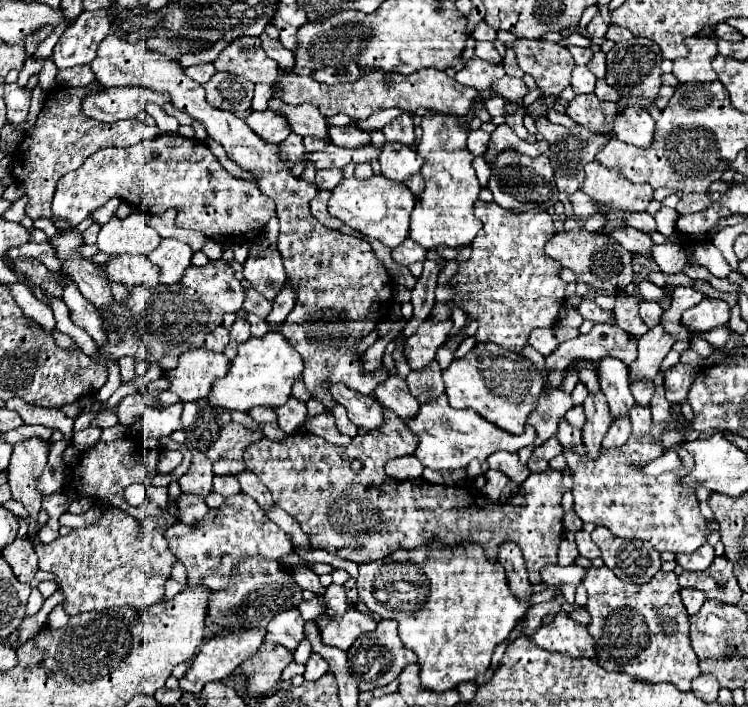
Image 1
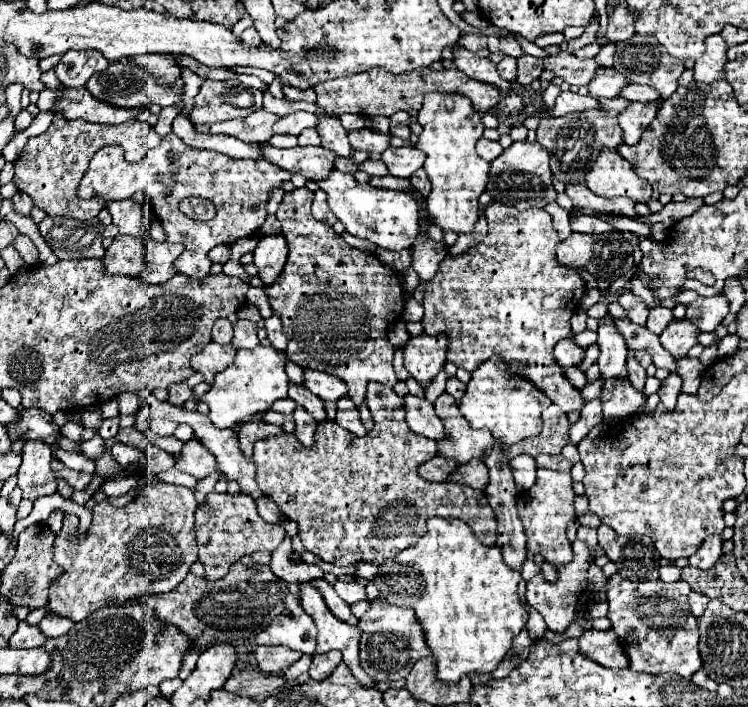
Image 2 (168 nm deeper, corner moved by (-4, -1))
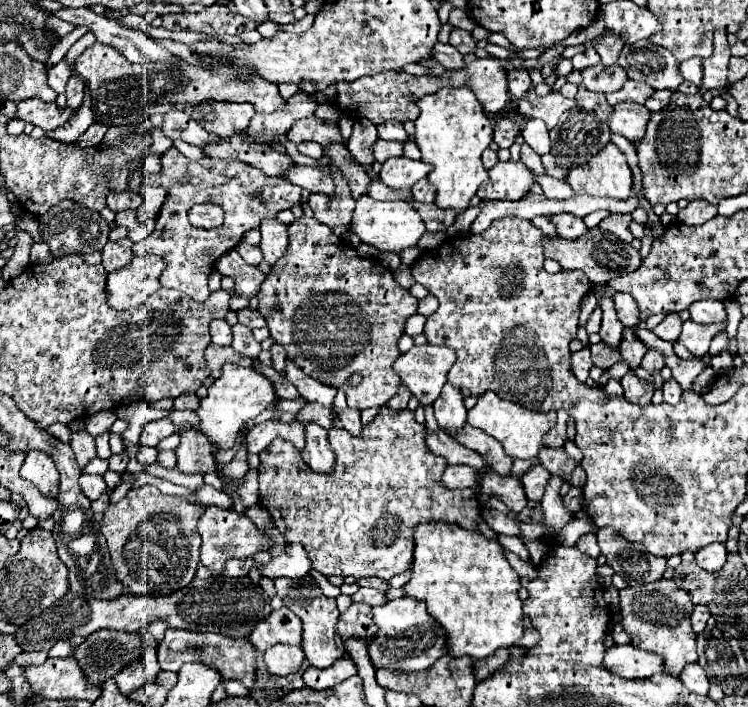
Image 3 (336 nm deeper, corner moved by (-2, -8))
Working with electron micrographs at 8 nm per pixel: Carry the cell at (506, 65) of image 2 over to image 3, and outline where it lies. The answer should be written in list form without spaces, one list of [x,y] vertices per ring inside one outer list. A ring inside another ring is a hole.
[[[513,68],[507,72],[507,82],[509,82],[509,96],[513,100],[521,98],[527,90],[531,90],[531,78],[527,70],[521,68]]]

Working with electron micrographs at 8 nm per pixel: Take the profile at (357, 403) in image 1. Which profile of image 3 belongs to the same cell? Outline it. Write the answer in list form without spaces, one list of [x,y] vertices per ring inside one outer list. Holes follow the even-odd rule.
[[[287,360],[287,368],[285,368],[285,376],[287,380],[299,390],[299,394],[307,400],[307,402],[319,402],[323,406],[333,406],[333,400],[335,400],[335,394],[337,390],[315,380],[315,378],[309,378],[301,368],[297,368],[291,360]]]

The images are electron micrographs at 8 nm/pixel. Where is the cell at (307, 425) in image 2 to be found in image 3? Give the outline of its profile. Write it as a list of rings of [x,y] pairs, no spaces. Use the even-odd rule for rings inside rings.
[[[315,422],[305,424],[305,448],[301,450],[303,460],[317,472],[329,472],[333,468],[335,454],[327,442],[327,430]]]

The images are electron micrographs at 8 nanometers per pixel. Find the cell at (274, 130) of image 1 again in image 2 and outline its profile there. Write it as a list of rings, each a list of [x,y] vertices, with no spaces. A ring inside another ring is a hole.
[[[297,111],[291,115],[285,115],[283,119],[279,119],[273,125],[275,133],[285,133],[285,135],[301,135],[303,129],[307,127],[317,127],[319,119],[313,113],[305,113],[305,111]]]

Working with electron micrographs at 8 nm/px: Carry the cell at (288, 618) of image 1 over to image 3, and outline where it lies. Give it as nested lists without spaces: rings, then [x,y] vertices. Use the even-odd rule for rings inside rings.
[[[283,606],[279,610],[273,610],[267,620],[259,622],[255,630],[249,636],[255,650],[265,652],[267,648],[275,644],[287,644],[287,646],[301,646],[303,644],[303,626],[295,614]]]

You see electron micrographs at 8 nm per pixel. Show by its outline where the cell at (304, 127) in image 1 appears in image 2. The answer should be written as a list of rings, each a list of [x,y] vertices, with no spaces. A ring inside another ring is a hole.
[[[319,117],[317,133],[321,137],[321,147],[331,149],[339,157],[353,157],[353,149],[347,141],[347,131],[343,129],[339,117]]]

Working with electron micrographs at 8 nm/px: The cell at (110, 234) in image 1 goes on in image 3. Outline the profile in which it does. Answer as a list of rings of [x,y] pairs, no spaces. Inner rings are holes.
[[[129,190],[125,192],[111,192],[107,196],[107,208],[113,212],[123,212],[123,210],[139,210],[143,204],[143,198],[139,194],[133,194]]]

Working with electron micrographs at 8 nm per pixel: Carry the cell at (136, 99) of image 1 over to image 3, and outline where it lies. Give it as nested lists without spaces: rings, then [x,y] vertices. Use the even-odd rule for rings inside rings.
[[[37,98],[31,100],[23,100],[17,104],[17,118],[25,120],[25,122],[33,122],[35,126],[43,128],[43,130],[55,130],[61,128],[65,122],[71,120],[71,116],[77,110],[71,108],[59,108],[55,102],[43,102]]]

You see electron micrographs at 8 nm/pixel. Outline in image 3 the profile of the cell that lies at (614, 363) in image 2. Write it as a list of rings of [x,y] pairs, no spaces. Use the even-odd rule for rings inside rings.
[[[601,298],[599,300],[599,308],[603,310],[603,322],[601,322],[601,330],[599,336],[601,340],[609,346],[609,348],[619,348],[619,342],[623,338],[623,330],[625,326],[619,322],[613,300],[611,298]]]

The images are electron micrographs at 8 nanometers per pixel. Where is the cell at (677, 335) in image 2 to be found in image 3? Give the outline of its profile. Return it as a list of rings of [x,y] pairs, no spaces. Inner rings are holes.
[[[687,320],[683,322],[683,330],[677,338],[677,344],[685,346],[693,356],[701,358],[709,350],[709,340],[721,330],[725,330],[725,322],[713,324],[713,326],[701,326],[701,324],[695,324],[693,320]]]

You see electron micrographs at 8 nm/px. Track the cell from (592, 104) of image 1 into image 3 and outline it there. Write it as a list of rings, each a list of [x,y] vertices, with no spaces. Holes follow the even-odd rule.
[[[531,92],[531,94],[527,94],[525,98],[521,98],[521,100],[517,100],[513,104],[513,108],[519,110],[519,112],[523,112],[527,118],[539,118],[539,120],[543,120],[549,130],[553,126],[557,126],[559,118],[565,114],[565,110],[571,110],[575,106],[577,106],[575,100],[563,98],[557,92],[551,92],[551,94],[543,96],[543,98],[539,98],[539,96],[535,96]]]

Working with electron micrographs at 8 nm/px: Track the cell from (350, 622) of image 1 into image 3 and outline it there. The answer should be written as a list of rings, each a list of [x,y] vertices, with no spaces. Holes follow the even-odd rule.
[[[311,576],[301,578],[301,580],[291,580],[291,578],[277,578],[275,580],[275,588],[277,594],[283,598],[283,604],[293,610],[301,622],[303,622],[303,652],[305,658],[309,660],[311,666],[315,668],[327,668],[331,666],[337,658],[343,656],[343,644],[335,634],[335,624],[339,620],[339,610],[333,598],[323,596],[321,588],[317,586],[315,580],[311,580]]]

